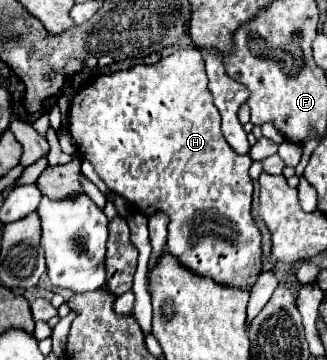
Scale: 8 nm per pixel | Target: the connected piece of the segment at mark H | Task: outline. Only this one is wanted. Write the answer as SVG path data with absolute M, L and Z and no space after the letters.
M187 48L187 50L175 50L171 56L161 58L155 64L139 64L129 70L113 72L113 74L103 74L99 76L91 86L83 88L73 104L71 104L71 114L69 114L69 134L73 136L79 154L83 160L89 160L95 168L95 172L101 176L101 180L117 194L121 194L129 206L143 214L143 216L153 216L157 212L163 212L169 216L167 224L167 252L173 254L187 270L191 270L197 276L207 276L215 284L237 288L249 292L253 284L257 282L259 274L263 272L261 268L261 232L255 226L255 220L251 216L251 202L253 202L253 180L249 178L249 166L251 166L251 156L241 156L237 154L223 138L221 134L221 116L219 110L213 104L213 96L207 88L207 74L205 74L205 64L201 58L201 52L197 48Z

